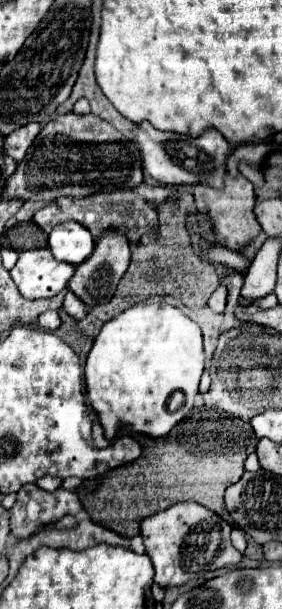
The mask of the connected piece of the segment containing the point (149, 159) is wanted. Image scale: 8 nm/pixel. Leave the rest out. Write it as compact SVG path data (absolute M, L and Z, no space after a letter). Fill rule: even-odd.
M142 121L134 125L132 133L140 147L144 173L156 179L160 185L188 185L188 183L202 183L212 187L222 185L222 177L226 173L224 137L214 127L206 129L198 137L192 137L182 133L160 131L160 129L154 129L148 121Z

